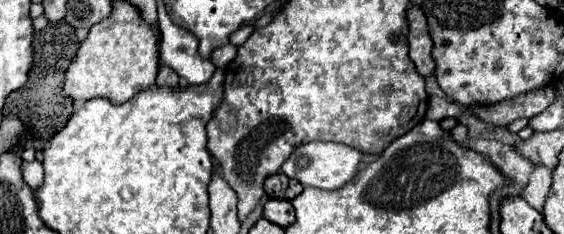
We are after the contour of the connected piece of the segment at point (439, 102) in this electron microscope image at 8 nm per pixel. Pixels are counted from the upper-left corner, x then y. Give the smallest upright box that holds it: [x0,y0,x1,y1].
[427,98,461,120]

